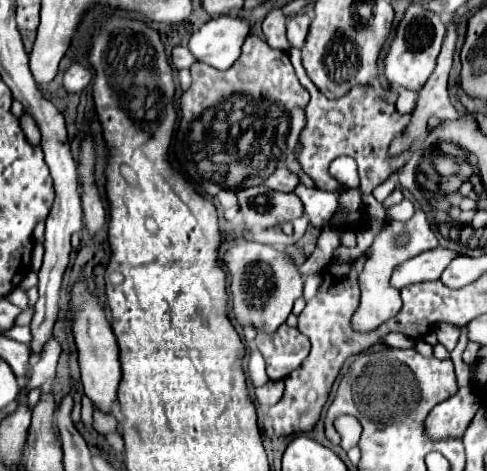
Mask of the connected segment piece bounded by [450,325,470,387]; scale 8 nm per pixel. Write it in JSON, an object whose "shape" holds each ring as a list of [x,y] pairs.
{"shape":[[[467,325],[461,327],[460,330],[461,335],[459,341],[454,350],[450,353],[450,355],[451,360],[454,364],[458,387],[463,387],[470,384],[469,367],[467,364],[464,363],[462,359],[462,354],[468,343]]]}

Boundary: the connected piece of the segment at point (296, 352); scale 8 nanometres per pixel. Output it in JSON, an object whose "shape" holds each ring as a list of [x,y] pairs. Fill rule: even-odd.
{"shape":[[[283,323],[275,333],[259,331],[255,345],[267,363],[267,375],[271,381],[285,379],[295,371],[309,355],[311,347],[309,339],[299,333],[297,327],[289,327],[287,323]]]}

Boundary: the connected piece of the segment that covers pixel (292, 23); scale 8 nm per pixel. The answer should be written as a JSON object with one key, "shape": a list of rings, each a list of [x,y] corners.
{"shape":[[[299,13],[295,17],[291,17],[287,21],[287,39],[293,47],[301,49],[305,45],[305,39],[307,39],[307,33],[309,33],[309,25],[311,25],[311,19],[307,13]]]}

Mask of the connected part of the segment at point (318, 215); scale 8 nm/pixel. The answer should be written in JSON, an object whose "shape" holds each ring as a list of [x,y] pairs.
{"shape":[[[299,185],[295,189],[299,199],[305,205],[305,215],[311,219],[313,227],[323,227],[339,207],[339,189],[337,191],[321,191],[321,189],[307,189]]]}

